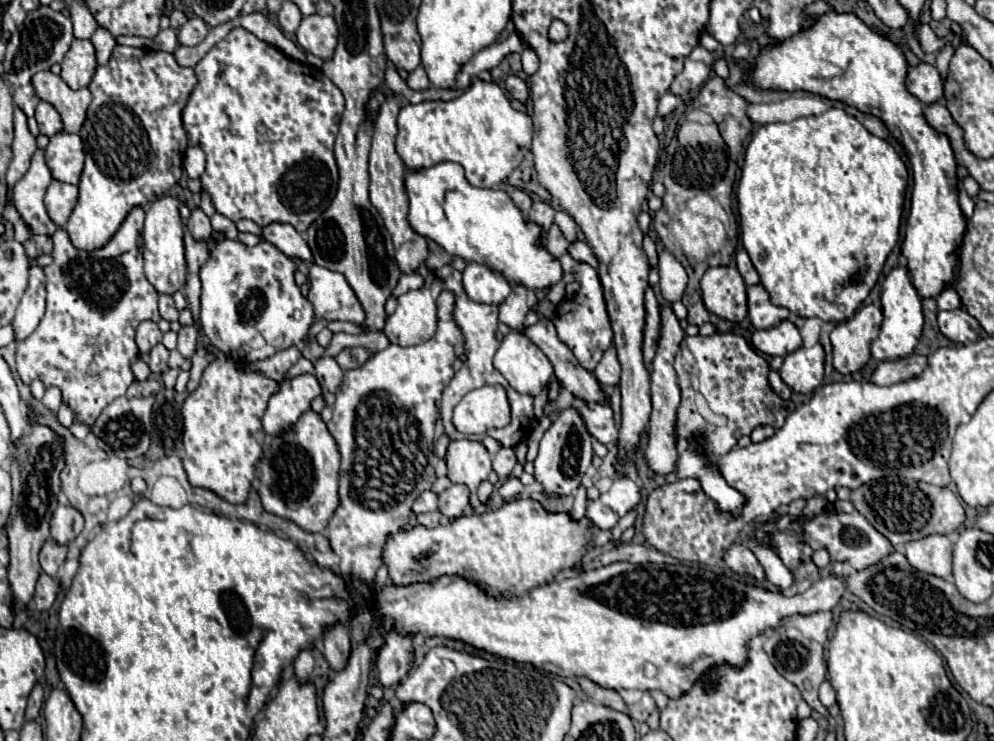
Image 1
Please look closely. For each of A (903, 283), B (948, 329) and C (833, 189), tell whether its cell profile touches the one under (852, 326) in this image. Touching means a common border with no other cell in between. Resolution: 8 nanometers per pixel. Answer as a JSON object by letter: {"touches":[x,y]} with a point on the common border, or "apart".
{"A":{"touches":[879,329]},"B":"apart","C":{"touches":[851,316]}}

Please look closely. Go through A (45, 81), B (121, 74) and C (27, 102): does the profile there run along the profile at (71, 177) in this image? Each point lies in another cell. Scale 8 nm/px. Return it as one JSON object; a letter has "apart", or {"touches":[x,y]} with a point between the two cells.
{"A":{"touches":[70,132]},"B":{"touches":[83,163]},"C":"apart"}

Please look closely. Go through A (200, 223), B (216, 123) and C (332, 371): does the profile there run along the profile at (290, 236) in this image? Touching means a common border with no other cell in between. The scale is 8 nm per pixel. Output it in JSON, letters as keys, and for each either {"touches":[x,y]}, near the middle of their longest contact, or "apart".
{"A":"apart","B":{"touches":[285,222]},"C":"apart"}

